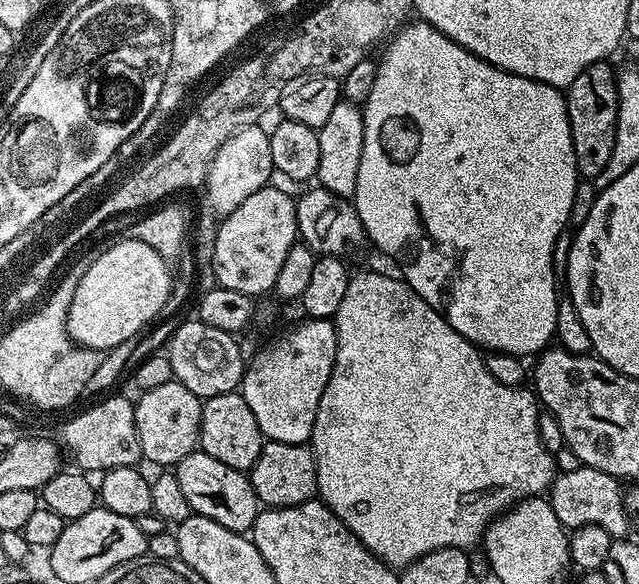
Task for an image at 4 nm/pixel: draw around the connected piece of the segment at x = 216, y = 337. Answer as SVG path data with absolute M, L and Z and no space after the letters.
M200 320L185 322L169 338L167 353L171 360L173 377L202 400L211 396L234 393L245 375L246 355L241 355L241 346L234 335Z

